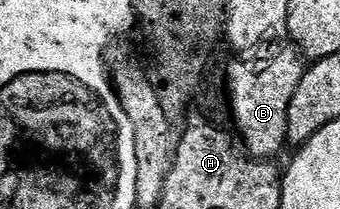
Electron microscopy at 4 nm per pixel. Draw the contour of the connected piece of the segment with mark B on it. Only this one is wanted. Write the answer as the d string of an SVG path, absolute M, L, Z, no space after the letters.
M293 48L290 49L276 54L263 69L247 77L234 77L231 81L229 78L228 101L232 113L234 109L234 121L238 124L240 137L242 132L245 152L251 157L274 159L282 148L287 148L288 103L292 103L292 95L296 87L300 87L304 72L303 58Z

